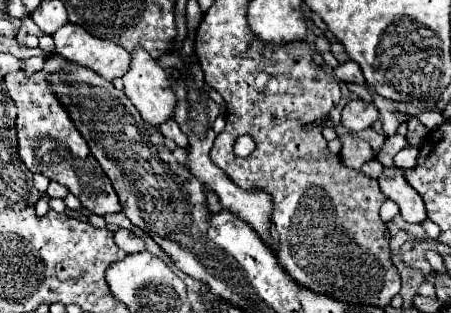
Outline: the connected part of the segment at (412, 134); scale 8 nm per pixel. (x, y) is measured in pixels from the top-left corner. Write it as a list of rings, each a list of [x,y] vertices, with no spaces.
[[[415,117],[413,119],[409,119],[409,123],[407,123],[407,143],[411,145],[411,147],[421,147],[421,143],[423,143],[423,139],[427,137],[427,127],[425,125],[421,125]]]

